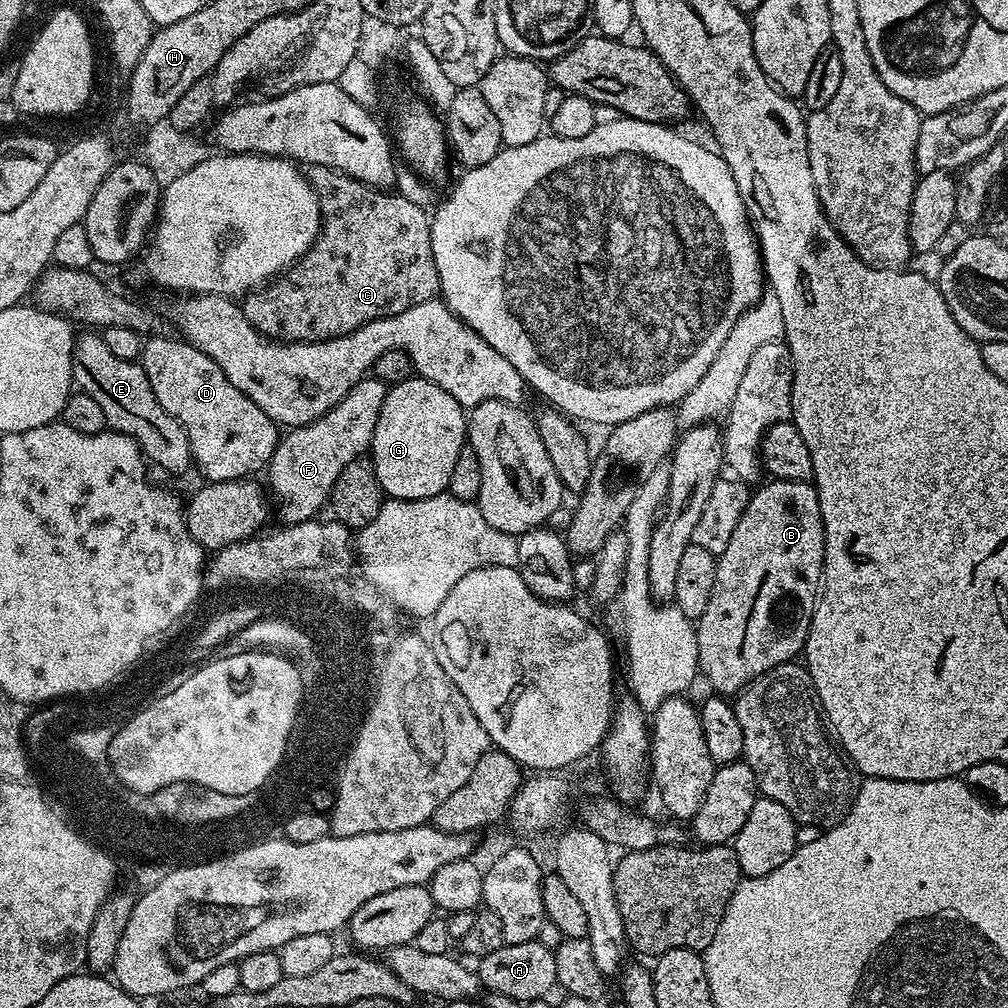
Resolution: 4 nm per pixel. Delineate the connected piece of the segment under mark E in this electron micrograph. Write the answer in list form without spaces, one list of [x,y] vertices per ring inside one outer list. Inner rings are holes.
[[[81,335],[72,349],[72,379],[79,391],[102,406],[108,428],[129,436],[151,463],[153,460],[162,471],[173,472],[176,476],[193,467],[186,430],[173,416],[166,414],[154,398],[154,390],[150,386],[150,378],[146,378],[143,364],[117,358],[106,346],[103,335]]]

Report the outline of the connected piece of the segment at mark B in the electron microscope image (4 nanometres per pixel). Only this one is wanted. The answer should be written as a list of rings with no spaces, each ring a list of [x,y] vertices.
[[[769,479],[761,483],[748,497],[748,505],[738,518],[738,527],[734,529],[734,538],[730,538],[730,543],[726,550],[716,562],[716,577],[714,578],[714,590],[710,590],[710,602],[706,602],[706,610],[700,616],[696,624],[696,641],[698,642],[698,658],[700,659],[700,672],[708,679],[708,684],[712,687],[713,693],[725,698],[735,697],[754,678],[758,678],[764,672],[769,672],[772,668],[777,668],[783,664],[795,661],[803,653],[804,643],[810,630],[812,615],[816,609],[816,601],[819,597],[824,578],[824,523],[820,513],[820,503],[815,487],[811,483],[802,480],[778,480]]]

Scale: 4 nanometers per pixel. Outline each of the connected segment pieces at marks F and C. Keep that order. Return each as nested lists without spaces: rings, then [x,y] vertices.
[[[375,378],[359,380],[346,398],[342,398],[342,402],[335,404],[326,415],[301,428],[291,429],[288,437],[277,443],[274,454],[268,459],[266,477],[271,495],[274,500],[276,495],[280,503],[280,516],[285,525],[305,523],[319,517],[320,507],[329,503],[338,474],[371,449],[374,426],[378,426],[378,414],[382,414],[382,402],[386,402],[388,389],[388,384]]]
[[[314,164],[307,169],[306,175],[309,182],[312,183],[312,189],[316,191],[317,196],[320,198],[320,235],[312,243],[308,253],[301,260],[296,261],[287,272],[265,284],[263,288],[258,288],[255,292],[249,292],[243,297],[242,307],[246,318],[260,333],[267,336],[269,340],[309,344],[315,340],[328,340],[331,336],[345,336],[370,322],[394,314],[402,314],[402,310],[406,310],[410,306],[437,299],[440,291],[440,279],[438,278],[438,266],[434,266],[432,222],[429,213],[425,209],[414,206],[414,202],[406,202],[406,198],[402,198],[395,191],[372,188],[370,185],[358,182],[333,168]]]

